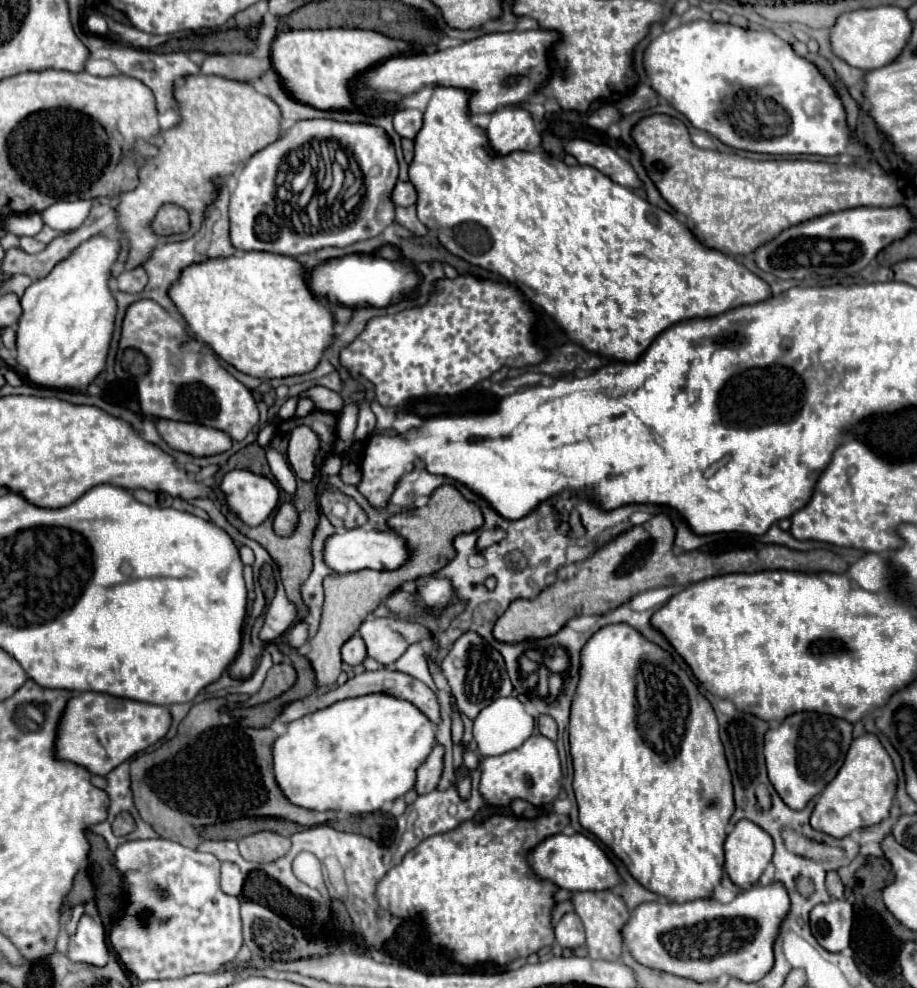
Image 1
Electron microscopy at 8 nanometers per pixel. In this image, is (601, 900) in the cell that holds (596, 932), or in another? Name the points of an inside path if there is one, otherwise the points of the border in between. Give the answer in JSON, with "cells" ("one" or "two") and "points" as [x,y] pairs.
{"cells":"one","points":[[597,918]]}

